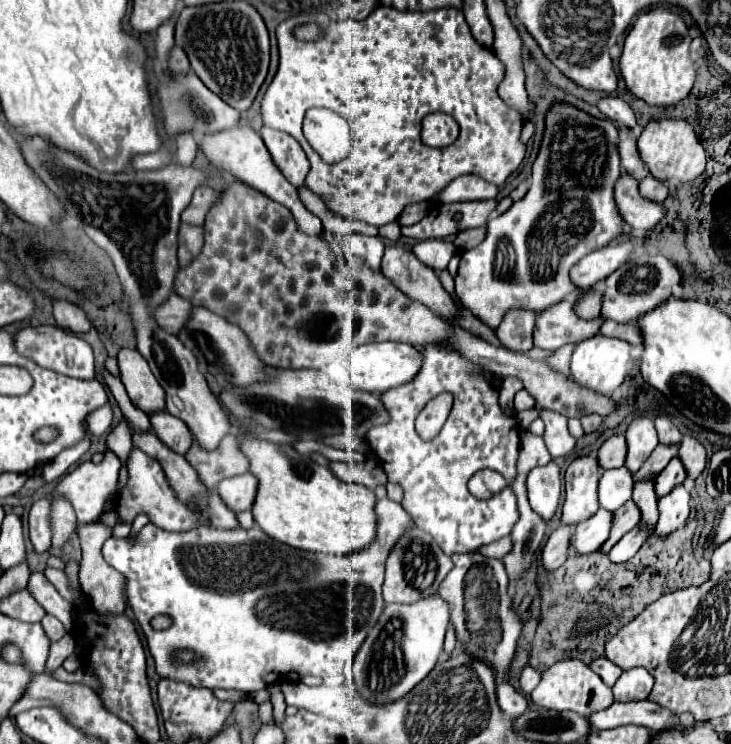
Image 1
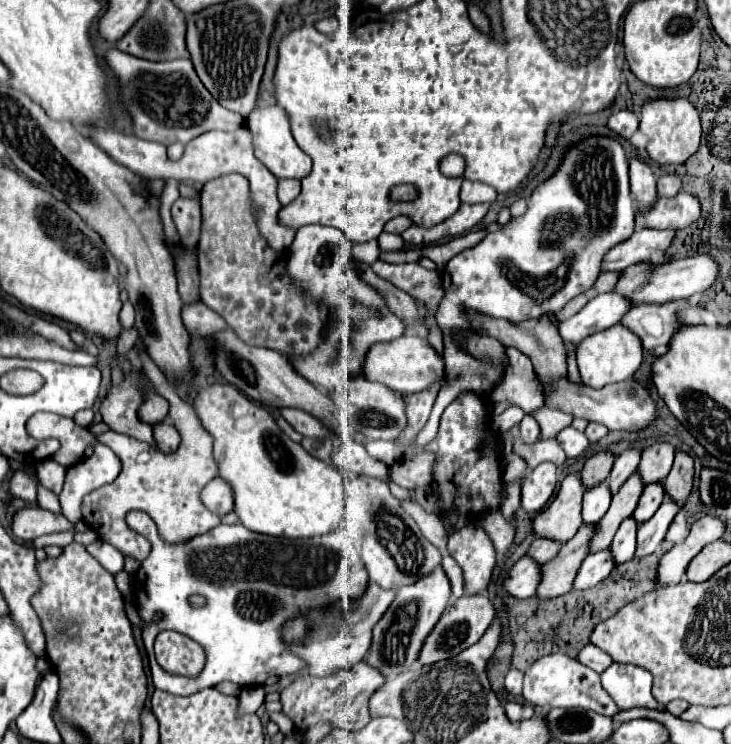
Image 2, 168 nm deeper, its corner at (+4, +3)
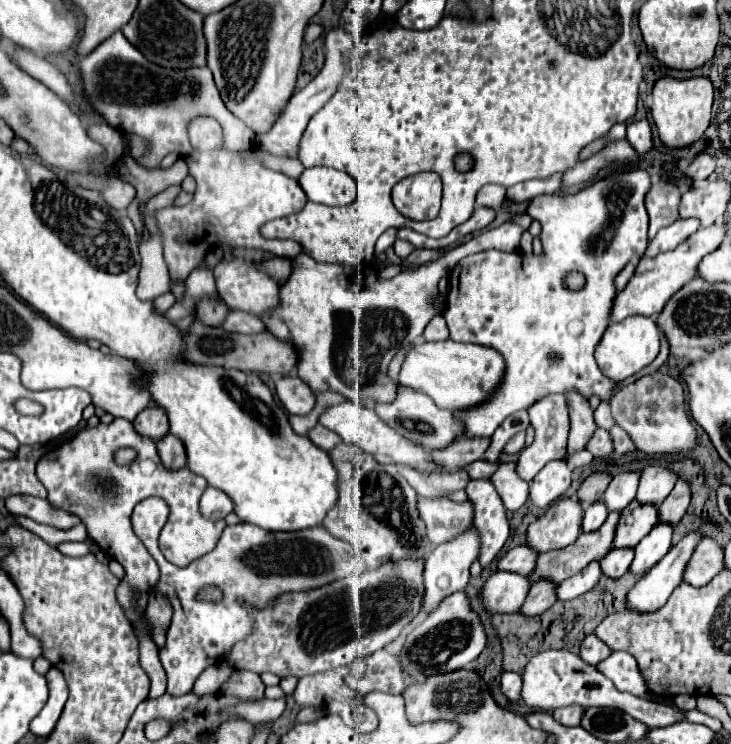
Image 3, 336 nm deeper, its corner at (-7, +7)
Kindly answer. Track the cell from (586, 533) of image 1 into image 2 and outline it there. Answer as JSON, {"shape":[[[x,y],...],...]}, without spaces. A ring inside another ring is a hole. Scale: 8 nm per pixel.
{"shape":[[[535,537],[525,553],[525,557],[533,559],[535,563],[547,563],[551,557],[557,555],[557,551],[561,549],[561,543],[555,543],[555,541],[549,541],[549,539],[541,539],[541,537]]]}

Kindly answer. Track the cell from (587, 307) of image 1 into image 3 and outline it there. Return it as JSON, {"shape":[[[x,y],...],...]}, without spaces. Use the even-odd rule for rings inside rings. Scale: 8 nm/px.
{"shape":[[[630,261],[630,263],[616,275],[616,289],[618,289],[618,291],[622,291],[622,289],[626,287],[626,283],[630,281],[630,277],[634,275],[634,269],[636,269],[636,263]]]}

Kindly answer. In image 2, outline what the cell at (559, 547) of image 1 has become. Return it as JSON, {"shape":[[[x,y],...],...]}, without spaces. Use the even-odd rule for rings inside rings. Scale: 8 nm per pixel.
{"shape":[[[519,559],[507,573],[503,589],[515,599],[529,599],[535,595],[537,583],[541,581],[541,565],[531,559]]]}

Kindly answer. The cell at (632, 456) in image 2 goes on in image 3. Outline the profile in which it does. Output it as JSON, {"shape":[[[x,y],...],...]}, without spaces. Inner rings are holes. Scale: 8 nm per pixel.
{"shape":[[[624,471],[610,481],[610,485],[602,497],[608,511],[620,511],[636,497],[638,479],[640,479],[640,471]]]}

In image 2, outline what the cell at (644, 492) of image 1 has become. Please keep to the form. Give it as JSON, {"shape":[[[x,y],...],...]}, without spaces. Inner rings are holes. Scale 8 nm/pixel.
{"shape":[[[633,517],[625,519],[625,523],[621,523],[621,527],[617,529],[617,535],[613,537],[613,543],[611,543],[611,557],[615,565],[621,565],[633,559],[633,553],[637,547],[635,533],[637,533],[637,523],[633,521]]]}

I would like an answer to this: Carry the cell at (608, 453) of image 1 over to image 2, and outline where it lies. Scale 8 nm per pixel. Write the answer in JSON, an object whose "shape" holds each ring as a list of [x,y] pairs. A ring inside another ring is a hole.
{"shape":[[[597,453],[585,461],[585,467],[581,471],[581,483],[583,487],[591,489],[597,483],[603,483],[609,477],[609,471],[613,467],[613,455],[611,453]]]}

